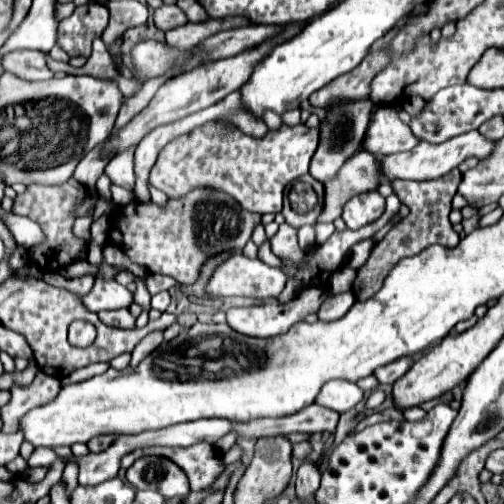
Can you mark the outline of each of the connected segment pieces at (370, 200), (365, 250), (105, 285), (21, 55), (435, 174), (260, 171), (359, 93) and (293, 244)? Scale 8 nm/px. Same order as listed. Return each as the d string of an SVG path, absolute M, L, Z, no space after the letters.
M362 192L350 198L344 206L344 222L348 228L356 230L374 222L384 212L384 198L378 192Z
M366 238L366 240L358 242L358 244L352 248L352 252L350 252L348 266L352 266L352 268L360 268L360 266L366 262L366 258L370 256L372 246L374 246L374 240L372 240L372 238Z
M102 262L94 288L80 296L80 302L86 306L90 312L102 312L102 310L118 310L118 308L128 308L132 304L132 292L118 284L114 278L118 272L110 264Z
M16 50L2 58L4 70L16 74L22 80L50 80L54 72L48 68L46 54L40 50Z
M478 130L454 136L442 144L430 144L430 142L418 142L418 146L414 146L414 150L410 152L402 152L402 154L394 154L394 156L382 156L382 174L388 180L434 180L444 176L446 172L458 168L466 158L478 158L478 160L486 160L492 152L494 152L494 142L484 138Z
M208 122L203 126L194 128L188 136L180 136L168 142L156 164L150 170L150 186L162 190L168 198L182 198L194 188L210 188L228 194L234 198L244 210L256 212L256 214L278 214L282 210L284 200L284 188L298 176L308 172L310 158L318 146L318 130L310 130L304 124L298 124L294 128L282 126L280 130L270 130L264 138L252 138L246 136L240 130L224 130L222 126L216 126L216 122Z
M374 52L368 54L352 72L342 74L330 86L314 92L310 96L312 106L326 106L332 98L368 98L370 96L370 82L372 78L386 66L388 54L386 52Z
M282 224L276 236L270 238L270 244L272 244L272 252L280 258L290 258L300 262L304 256L304 252L298 246L298 230L292 228L290 224Z

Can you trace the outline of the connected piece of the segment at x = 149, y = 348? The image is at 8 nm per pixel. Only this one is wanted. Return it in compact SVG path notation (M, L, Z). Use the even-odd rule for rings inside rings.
M152 332L146 338L142 338L136 348L132 350L132 360L130 360L130 368L138 366L138 362L142 362L142 358L146 358L148 354L152 354L162 342L162 332Z

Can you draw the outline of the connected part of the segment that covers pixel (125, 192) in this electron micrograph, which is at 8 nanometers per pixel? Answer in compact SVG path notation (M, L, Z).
M112 186L112 198L116 204L126 206L126 202L132 202L132 190L122 188L122 186Z

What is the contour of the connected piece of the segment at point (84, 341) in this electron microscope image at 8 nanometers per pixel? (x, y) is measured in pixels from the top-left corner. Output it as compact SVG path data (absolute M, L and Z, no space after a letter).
M76 320L70 324L68 340L72 346L86 348L86 346L90 346L90 342L94 342L94 338L96 338L96 330L94 330L94 326L90 326L90 322Z

